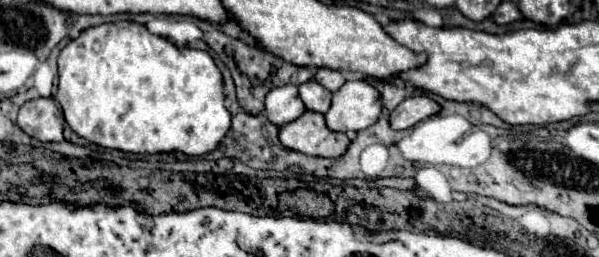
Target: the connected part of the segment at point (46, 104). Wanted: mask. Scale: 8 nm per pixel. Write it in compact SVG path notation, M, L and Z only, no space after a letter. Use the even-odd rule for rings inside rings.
M51 97L27 101L19 109L17 123L27 135L31 135L43 143L63 141L63 123L59 117L59 109Z

